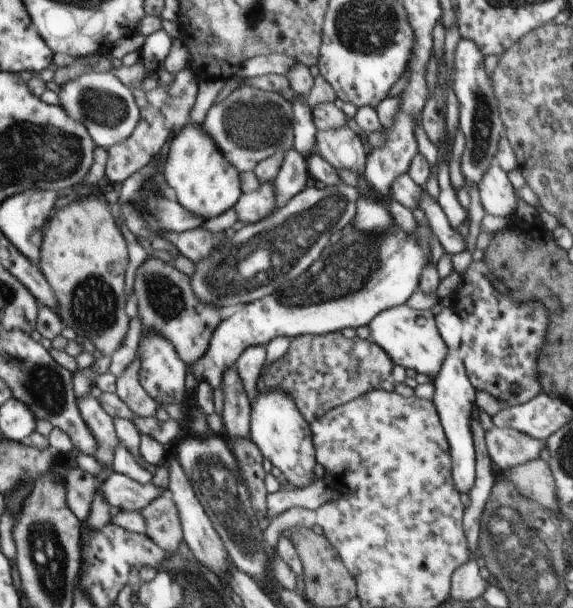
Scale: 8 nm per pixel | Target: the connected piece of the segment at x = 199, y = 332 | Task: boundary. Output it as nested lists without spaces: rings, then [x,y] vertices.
[[[147,258],[138,266],[136,278],[134,280],[134,294],[138,302],[138,316],[142,320],[142,333],[146,334],[148,330],[154,328],[154,332],[162,334],[174,346],[180,359],[186,364],[186,390],[194,392],[198,387],[198,381],[192,374],[192,364],[197,364],[208,353],[208,345],[212,342],[214,332],[218,329],[218,324],[222,322],[220,318],[220,309],[212,304],[204,304],[196,297],[190,284],[190,277],[177,270],[174,265],[163,262],[158,258]]]

